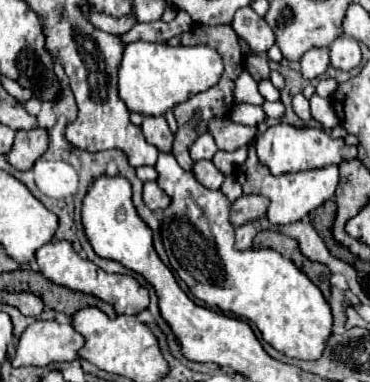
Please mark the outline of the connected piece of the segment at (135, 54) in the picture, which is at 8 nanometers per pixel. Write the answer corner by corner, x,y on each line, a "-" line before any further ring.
136,41
124,47
124,57
118,71
118,91
130,111
140,115
164,115
174,105
214,87
222,77
220,55
206,47
170,47
166,43

